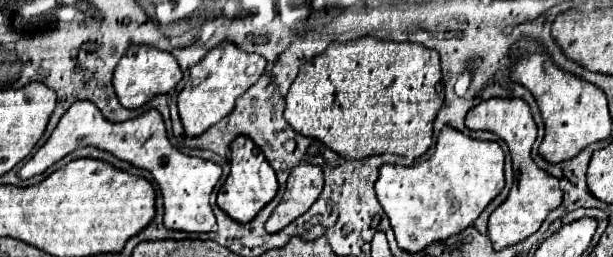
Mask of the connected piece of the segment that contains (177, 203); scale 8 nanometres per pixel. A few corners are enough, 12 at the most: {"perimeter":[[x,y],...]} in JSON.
{"perimeter":[[76,101],[18,171],[44,173],[80,147],[156,179],[164,225],[212,231],[214,161],[174,149],[156,109],[114,123]]}

